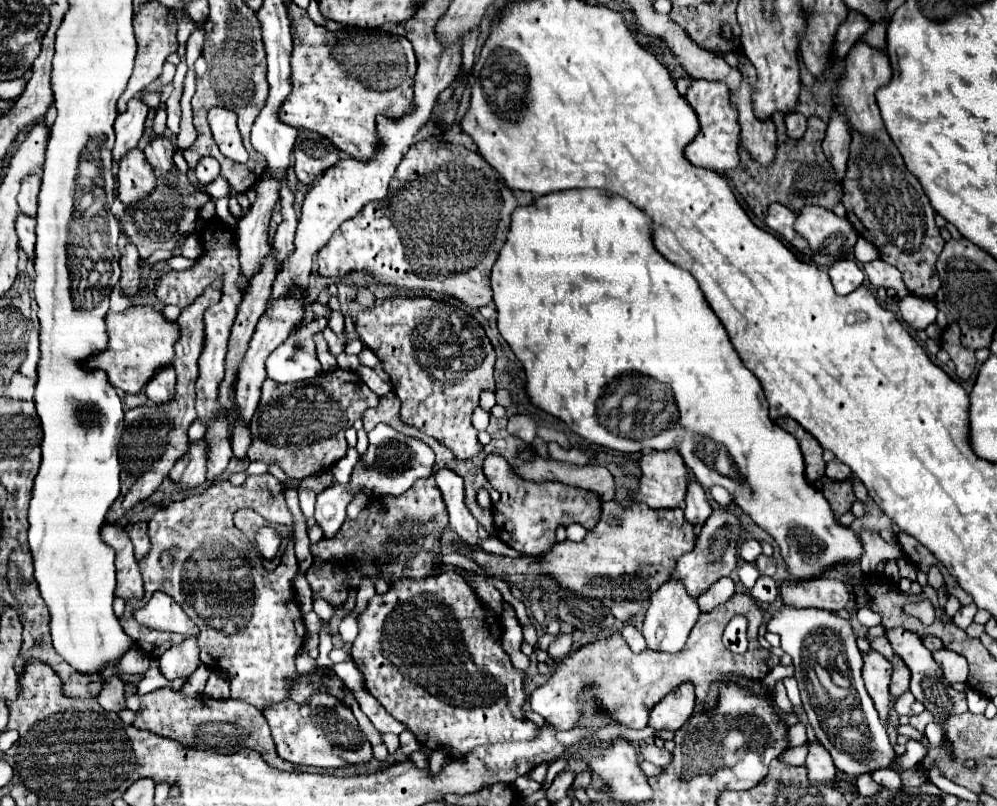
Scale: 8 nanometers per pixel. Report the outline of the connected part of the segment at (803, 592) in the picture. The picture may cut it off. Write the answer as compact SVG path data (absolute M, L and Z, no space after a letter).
M813 579L801 583L785 583L781 589L783 603L793 607L819 607L827 611L845 609L851 601L851 593L843 581L837 579Z

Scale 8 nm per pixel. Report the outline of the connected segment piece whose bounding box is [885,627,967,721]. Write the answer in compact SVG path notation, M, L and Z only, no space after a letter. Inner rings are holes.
M895 627L889 629L885 633L885 637L889 639L893 651L905 661L905 665L911 669L911 693L915 695L917 701L921 701L925 705L927 711L931 711L935 715L935 719L945 721L949 715L957 715L957 713L965 713L967 711L967 699L965 693L953 691L951 685L945 681L941 667L933 661L931 651L921 643L921 637L903 629L903 627Z

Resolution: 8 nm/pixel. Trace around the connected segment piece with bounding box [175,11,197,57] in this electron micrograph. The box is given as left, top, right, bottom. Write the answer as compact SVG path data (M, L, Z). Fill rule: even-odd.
M177 11L177 13L175 13L175 19L179 21L177 30L179 47L177 54L179 57L183 57L185 55L185 45L187 45L187 39L189 39L189 35L197 29L197 23L195 23L189 15L185 15L185 11Z

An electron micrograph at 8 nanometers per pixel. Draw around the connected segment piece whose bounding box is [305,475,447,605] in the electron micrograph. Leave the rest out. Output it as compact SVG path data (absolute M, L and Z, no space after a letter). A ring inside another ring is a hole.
M427 477L421 481L415 481L413 487L399 495L399 497L377 497L371 499L371 503L359 513L357 519L345 519L343 527L339 529L339 533L335 533L331 539L321 539L319 543L311 545L311 555L315 559L313 567L305 573L305 579L313 591L313 599L325 599L331 605L341 605L345 603L341 597L343 595L333 595L333 585L341 583L331 583L331 567L341 567L343 571L355 569L361 563L373 563L373 565L385 565L385 563L401 563L403 569L397 571L397 577L409 577L409 579L425 579L425 577L433 577L437 575L437 567L439 567L439 551L437 551L437 543L443 537L443 531L447 527L447 509L441 497L435 497L437 487L435 487L435 477ZM357 521L365 521L365 541L361 541L361 525Z

